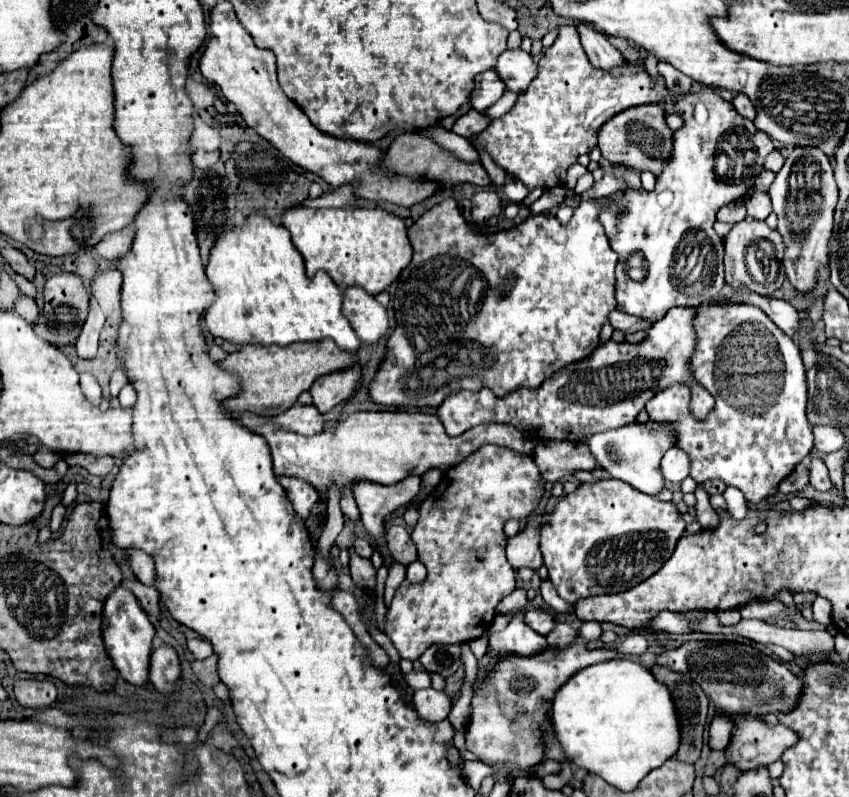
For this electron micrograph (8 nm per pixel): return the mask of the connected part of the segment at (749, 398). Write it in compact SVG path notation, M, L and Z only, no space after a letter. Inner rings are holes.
M712 299L698 307L694 315L696 347L690 357L690 373L714 397L714 409L704 421L690 413L690 385L670 385L658 391L648 403L650 419L664 423L678 423L678 447L690 457L690 477L696 483L706 479L722 479L740 489L748 503L758 505L762 499L774 495L778 485L794 471L794 467L812 451L812 427L806 419L806 371L800 349L792 337L780 331L768 315L746 303L726 303Z

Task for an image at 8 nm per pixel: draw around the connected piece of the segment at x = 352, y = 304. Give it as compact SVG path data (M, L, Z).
M358 285L346 287L342 291L342 313L360 341L376 343L388 331L386 309Z

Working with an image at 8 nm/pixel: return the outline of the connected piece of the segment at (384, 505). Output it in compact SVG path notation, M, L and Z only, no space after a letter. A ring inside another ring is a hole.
M410 475L396 485L380 485L380 483L372 483L366 479L356 479L352 487L354 487L354 499L358 503L360 517L362 517L366 531L376 539L380 553L386 559L390 559L390 555L386 551L386 543L382 539L382 535L384 535L382 521L388 513L392 513L394 509L412 501L418 495L420 477Z

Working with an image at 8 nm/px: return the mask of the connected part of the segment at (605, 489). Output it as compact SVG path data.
M602 479L596 483L580 483L574 493L558 501L556 511L548 515L548 525L544 525L540 531L540 549L558 595L574 605L584 597L628 591L646 581L670 559L684 531L686 523L672 503L642 495L620 479Z

